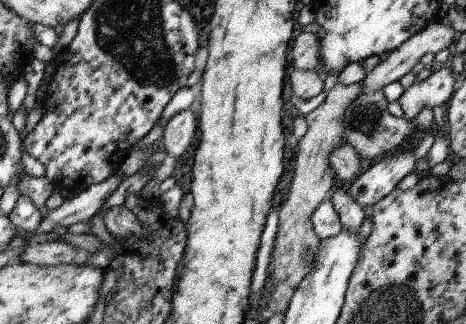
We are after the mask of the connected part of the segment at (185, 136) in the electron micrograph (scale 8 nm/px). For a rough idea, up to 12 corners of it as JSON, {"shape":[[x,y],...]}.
{"shape":[[195,107],[174,114],[163,129],[165,151],[178,158],[199,128]]}

